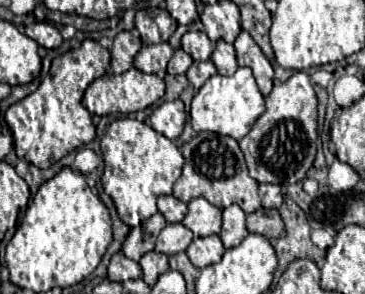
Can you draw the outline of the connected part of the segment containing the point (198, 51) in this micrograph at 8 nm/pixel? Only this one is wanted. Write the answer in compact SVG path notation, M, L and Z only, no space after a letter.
M195 26L193 30L185 32L183 38L181 38L181 48L195 60L195 62L201 62L201 60L209 60L215 44L209 40L209 36L199 28Z

